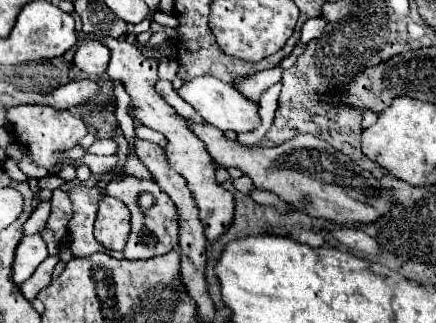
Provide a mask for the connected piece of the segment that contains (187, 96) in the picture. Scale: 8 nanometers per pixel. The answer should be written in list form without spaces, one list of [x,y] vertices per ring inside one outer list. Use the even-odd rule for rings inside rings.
[[[194,77],[192,81],[184,83],[178,89],[178,93],[186,103],[190,103],[204,117],[204,121],[212,123],[214,127],[218,127],[222,131],[244,133],[244,131],[252,131],[260,125],[258,105],[254,105],[244,95],[240,95],[232,85],[226,85],[224,81],[218,81],[214,77]]]

